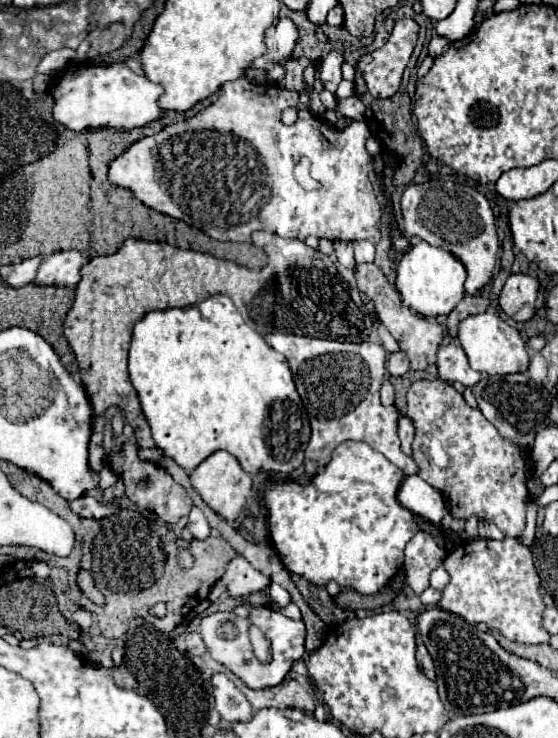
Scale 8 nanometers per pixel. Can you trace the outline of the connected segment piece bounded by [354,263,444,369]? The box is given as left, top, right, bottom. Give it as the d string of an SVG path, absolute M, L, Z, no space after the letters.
M368 263L368 265L356 265L356 271L354 271L354 277L358 281L358 289L364 291L370 301L374 303L374 309L378 311L378 317L380 321L388 327L388 331L394 335L394 339L398 341L400 349L408 353L410 357L410 367L412 369L426 369L428 365L434 365L436 363L436 353L438 353L438 345L442 343L442 337L444 337L444 329L442 325L434 323L434 321L428 321L426 317L418 315L418 313L412 313L408 307L402 305L400 301L400 295L396 291L396 287L384 277L384 273L374 265L374 263Z

